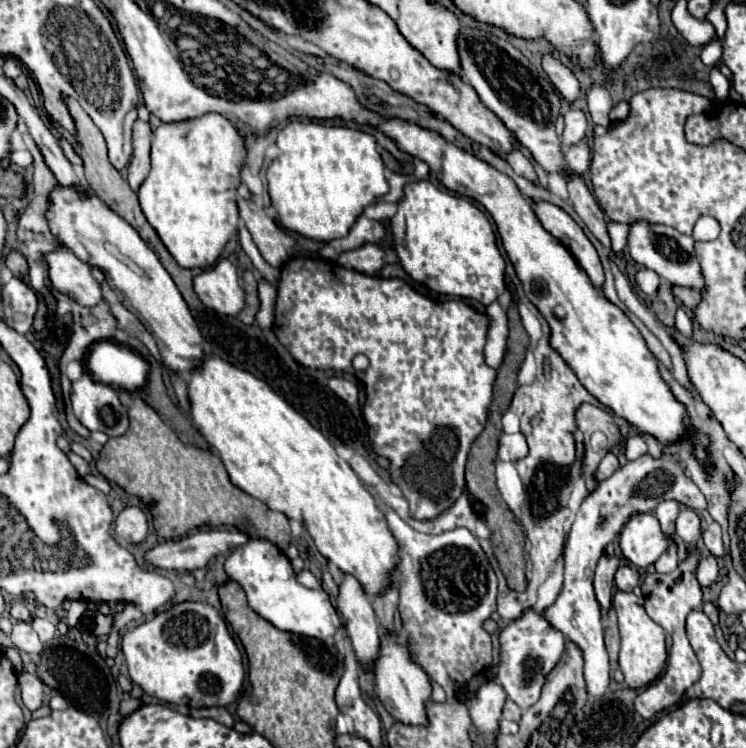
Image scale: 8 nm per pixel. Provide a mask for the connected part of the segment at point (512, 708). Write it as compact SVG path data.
M508 699L506 705L504 705L504 709L502 709L502 717L510 719L510 721L520 721L520 715L522 715L522 711L518 709L518 705Z

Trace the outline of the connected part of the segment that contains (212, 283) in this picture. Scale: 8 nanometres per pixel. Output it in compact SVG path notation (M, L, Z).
M220 259L214 267L196 275L194 291L204 305L210 305L210 309L222 315L238 315L244 305L244 291L238 283L236 267L228 259Z

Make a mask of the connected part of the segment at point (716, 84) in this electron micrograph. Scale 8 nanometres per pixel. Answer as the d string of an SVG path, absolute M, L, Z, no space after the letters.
M718 67L712 69L712 73L710 73L710 83L712 83L712 87L714 87L716 99L718 99L718 101L724 101L724 99L728 97L730 83L728 83L728 79L718 71Z

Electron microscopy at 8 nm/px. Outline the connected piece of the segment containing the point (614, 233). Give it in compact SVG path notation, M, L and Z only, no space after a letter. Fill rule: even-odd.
M608 223L608 233L612 237L612 251L618 255L626 247L626 237L628 237L628 225L626 223Z

